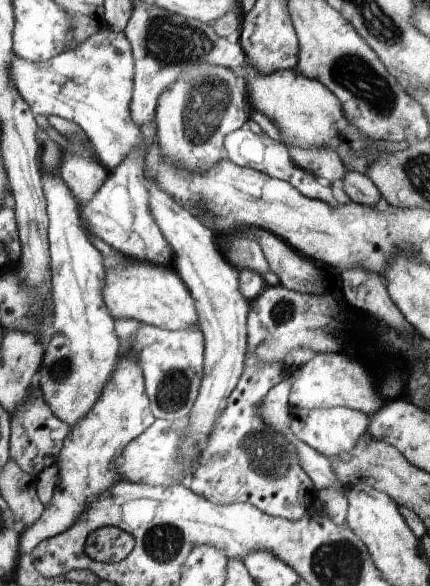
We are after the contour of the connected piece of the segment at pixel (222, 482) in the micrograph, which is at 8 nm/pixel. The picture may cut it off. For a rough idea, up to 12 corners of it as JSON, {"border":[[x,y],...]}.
{"border":[[246,354],[192,478],[212,504],[291,522],[311,478],[265,428],[261,398],[282,362]]}

